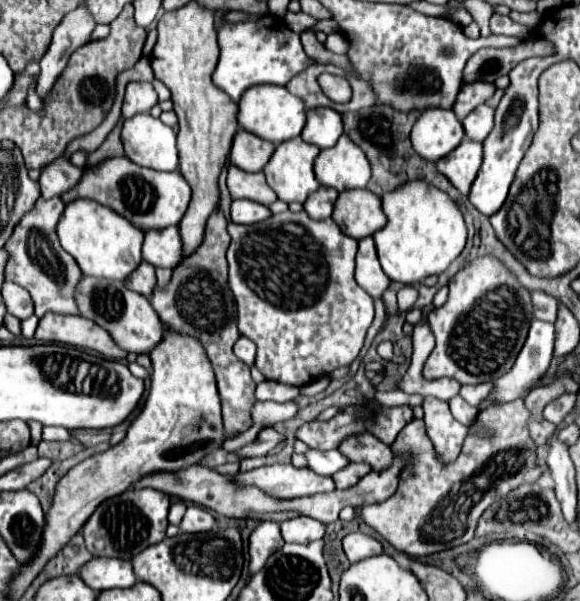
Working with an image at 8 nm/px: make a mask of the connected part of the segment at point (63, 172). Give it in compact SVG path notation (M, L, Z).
M55 159L41 171L41 197L51 199L67 193L75 183L79 183L79 177L83 177L83 169L71 165L67 159Z

